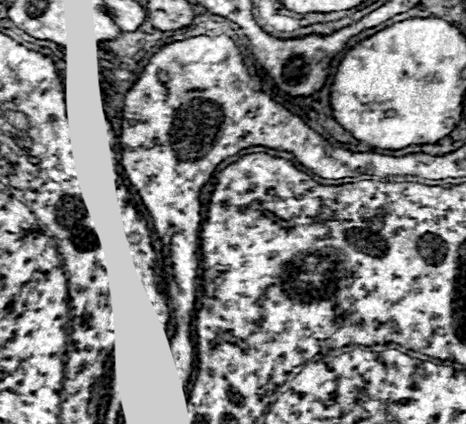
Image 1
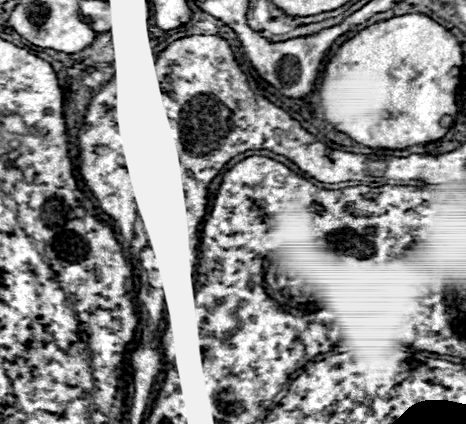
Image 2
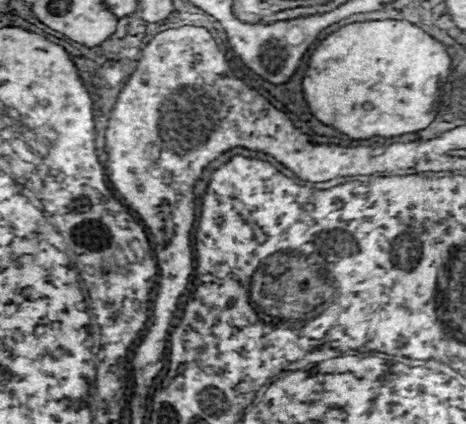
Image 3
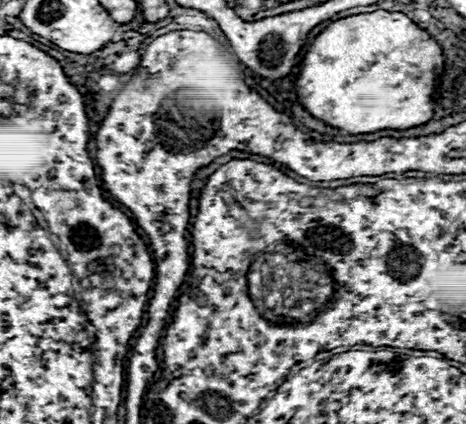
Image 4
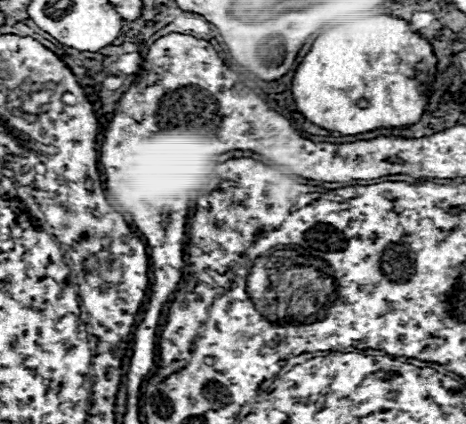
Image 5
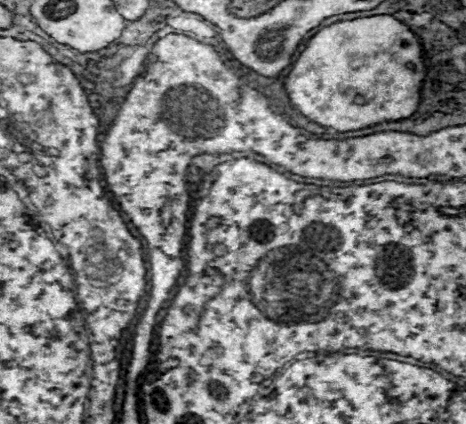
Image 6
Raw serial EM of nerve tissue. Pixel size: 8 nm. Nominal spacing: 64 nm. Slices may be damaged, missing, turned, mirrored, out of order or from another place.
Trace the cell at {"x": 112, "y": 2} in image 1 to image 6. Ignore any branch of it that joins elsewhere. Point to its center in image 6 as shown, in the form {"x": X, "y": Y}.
{"x": 131, "y": 2}

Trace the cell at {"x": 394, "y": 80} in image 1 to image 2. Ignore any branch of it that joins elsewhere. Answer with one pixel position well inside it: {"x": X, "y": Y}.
{"x": 411, "y": 65}

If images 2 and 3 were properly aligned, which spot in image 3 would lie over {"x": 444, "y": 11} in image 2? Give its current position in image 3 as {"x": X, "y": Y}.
{"x": 433, "y": 20}

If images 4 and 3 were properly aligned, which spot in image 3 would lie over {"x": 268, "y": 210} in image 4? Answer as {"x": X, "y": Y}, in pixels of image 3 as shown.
{"x": 270, "y": 215}

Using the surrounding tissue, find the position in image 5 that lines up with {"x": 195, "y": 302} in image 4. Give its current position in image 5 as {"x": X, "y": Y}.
{"x": 194, "y": 301}

